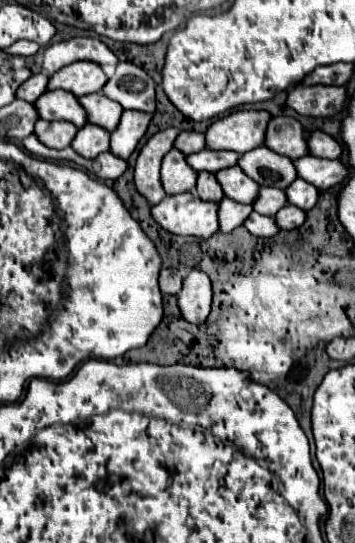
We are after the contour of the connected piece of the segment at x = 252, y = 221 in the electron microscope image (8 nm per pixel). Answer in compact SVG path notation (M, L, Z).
M252 213L246 219L244 227L256 237L272 237L272 235L276 235L280 231L272 217L266 217L266 215L260 215L260 213Z

